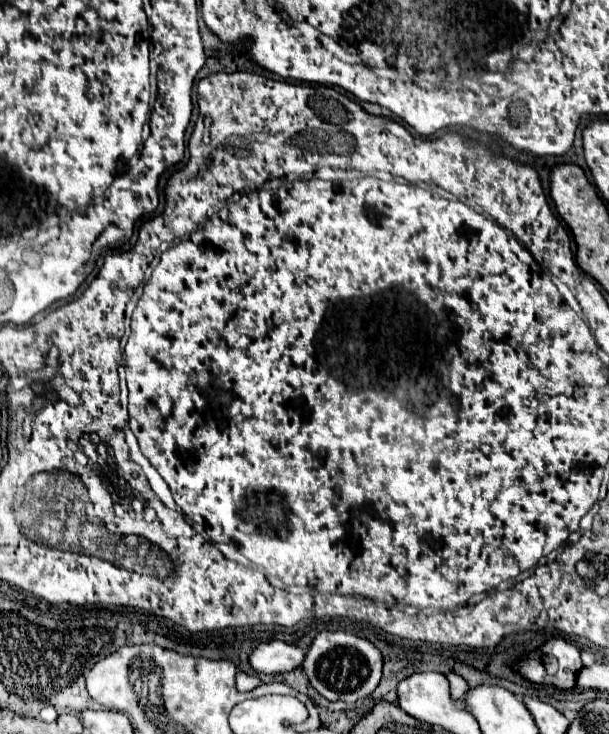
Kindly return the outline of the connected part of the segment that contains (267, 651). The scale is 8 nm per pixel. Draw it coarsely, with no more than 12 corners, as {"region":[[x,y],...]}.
{"region":[[284,641],[262,643],[250,655],[260,673],[290,673],[306,651]]}

